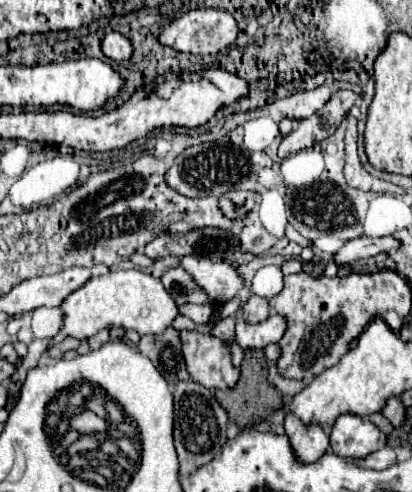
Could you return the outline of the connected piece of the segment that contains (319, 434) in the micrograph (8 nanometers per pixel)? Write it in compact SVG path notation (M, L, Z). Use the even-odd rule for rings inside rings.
M288 413L284 419L286 435L292 439L292 447L296 447L296 455L300 455L300 461L312 463L312 459L318 459L328 451L328 433L318 423L302 423L294 413Z

